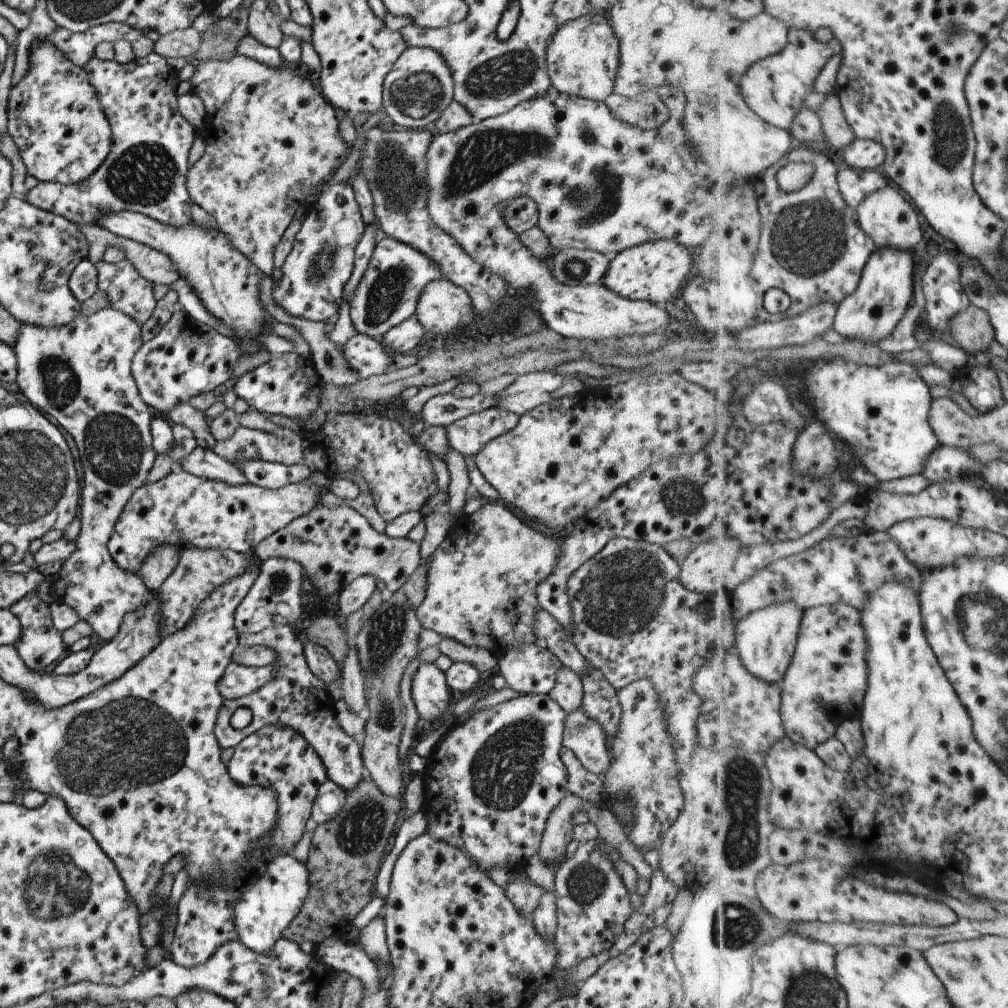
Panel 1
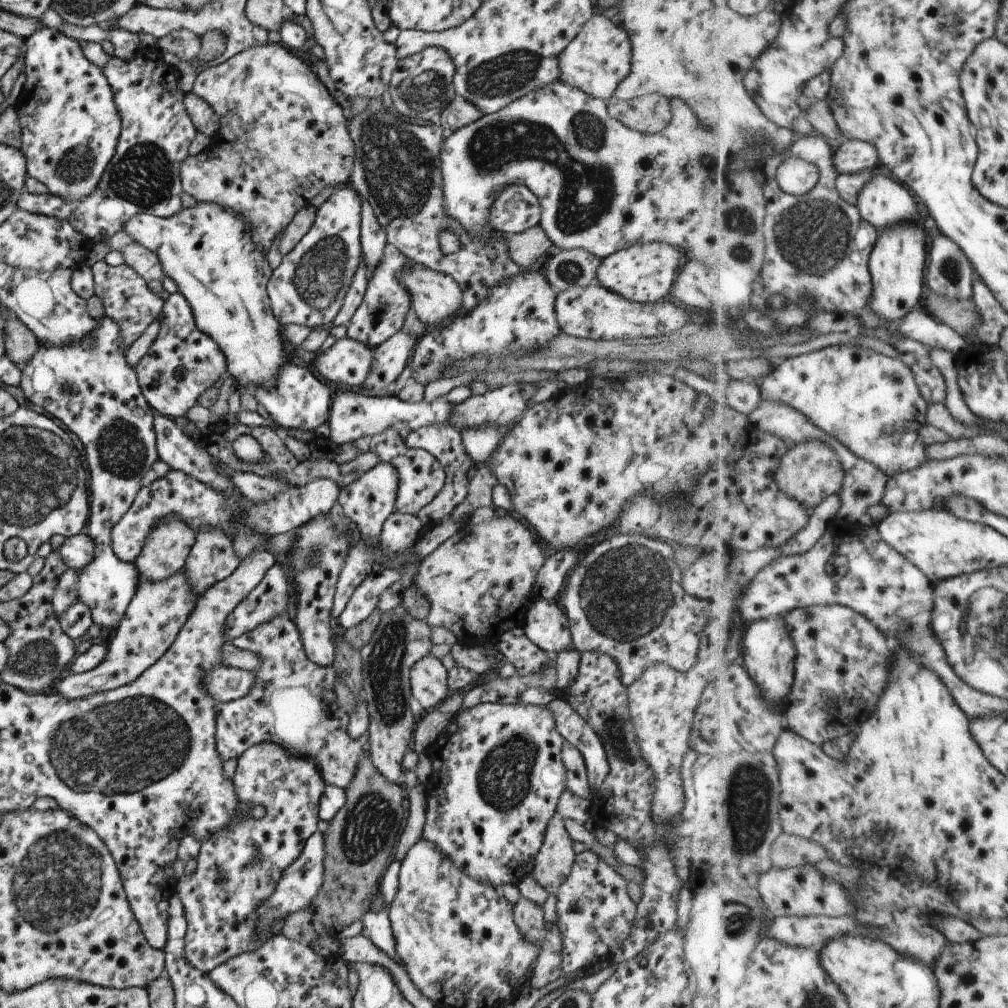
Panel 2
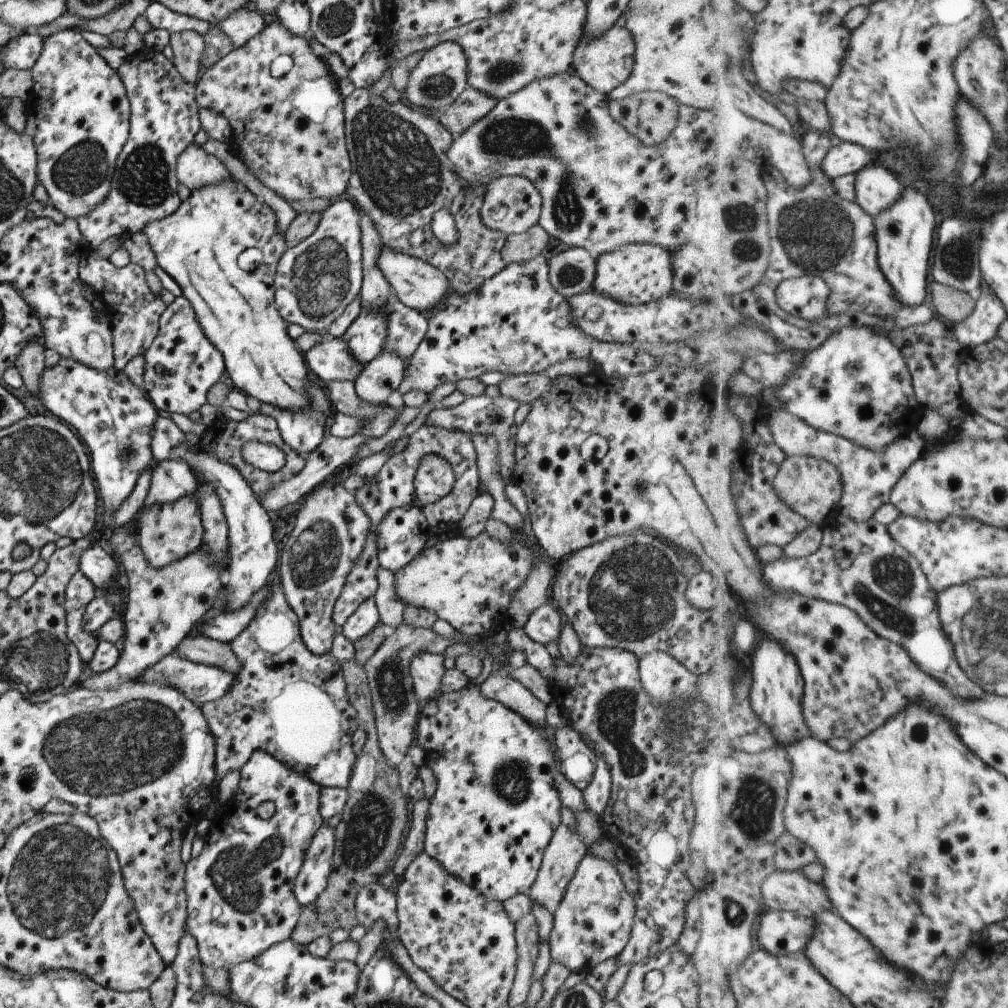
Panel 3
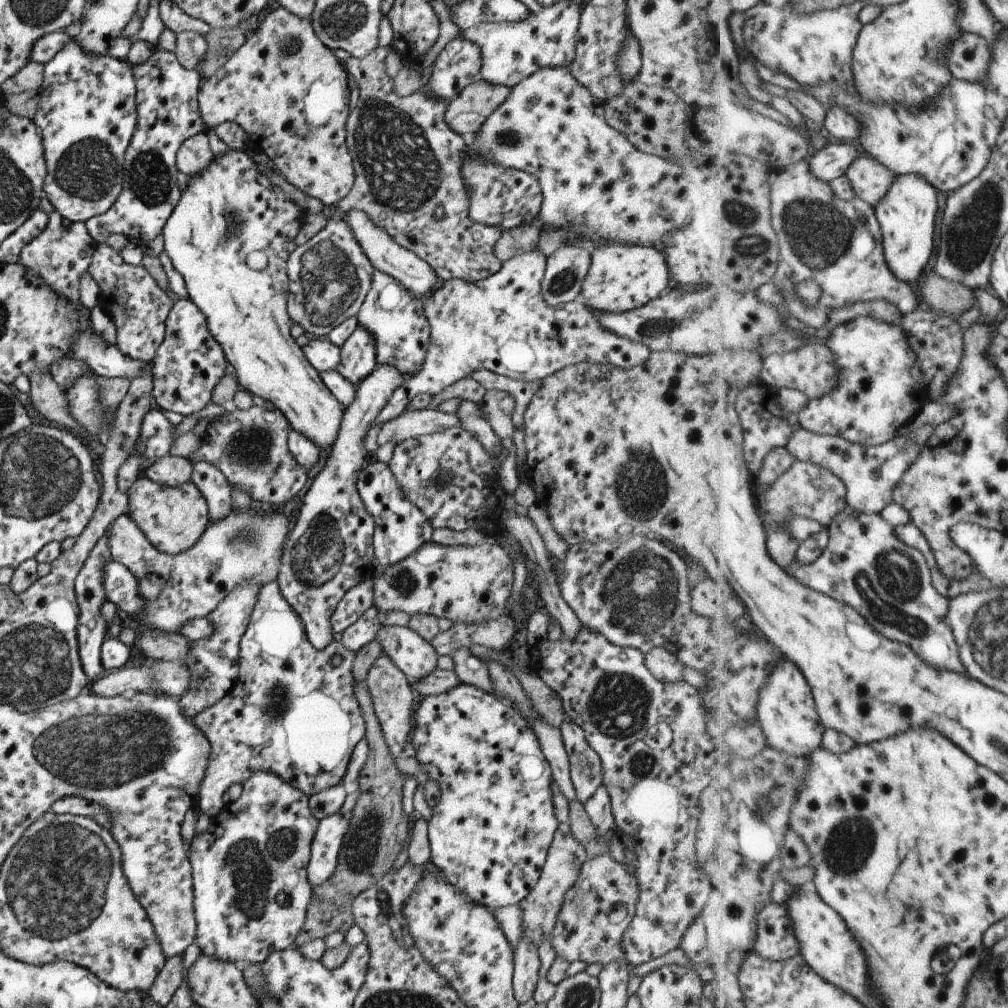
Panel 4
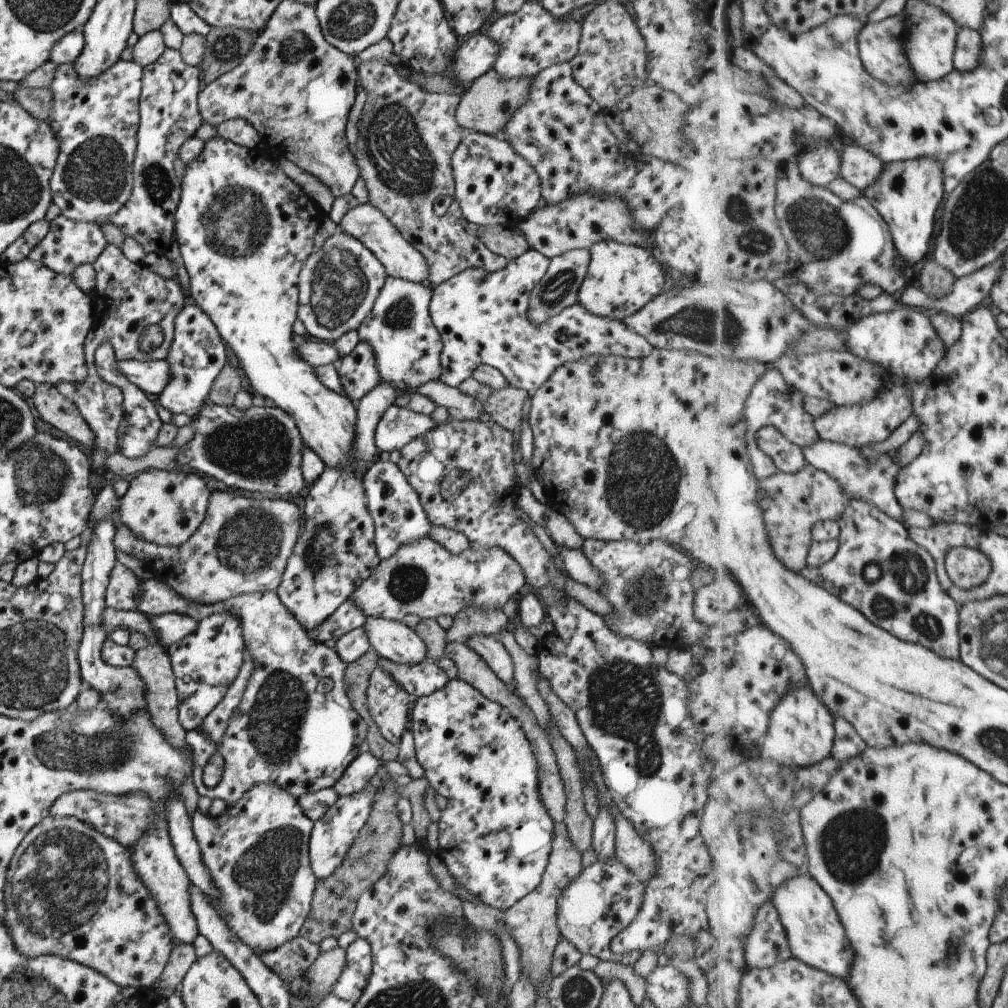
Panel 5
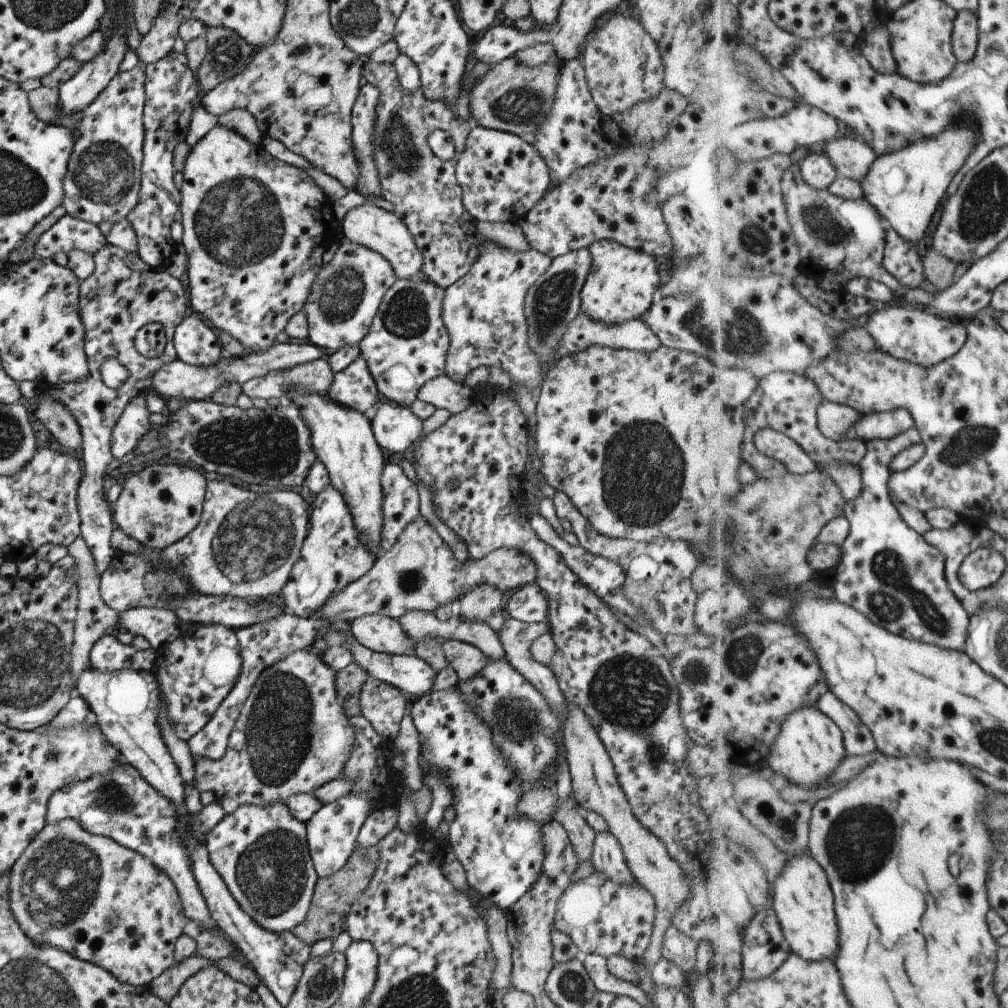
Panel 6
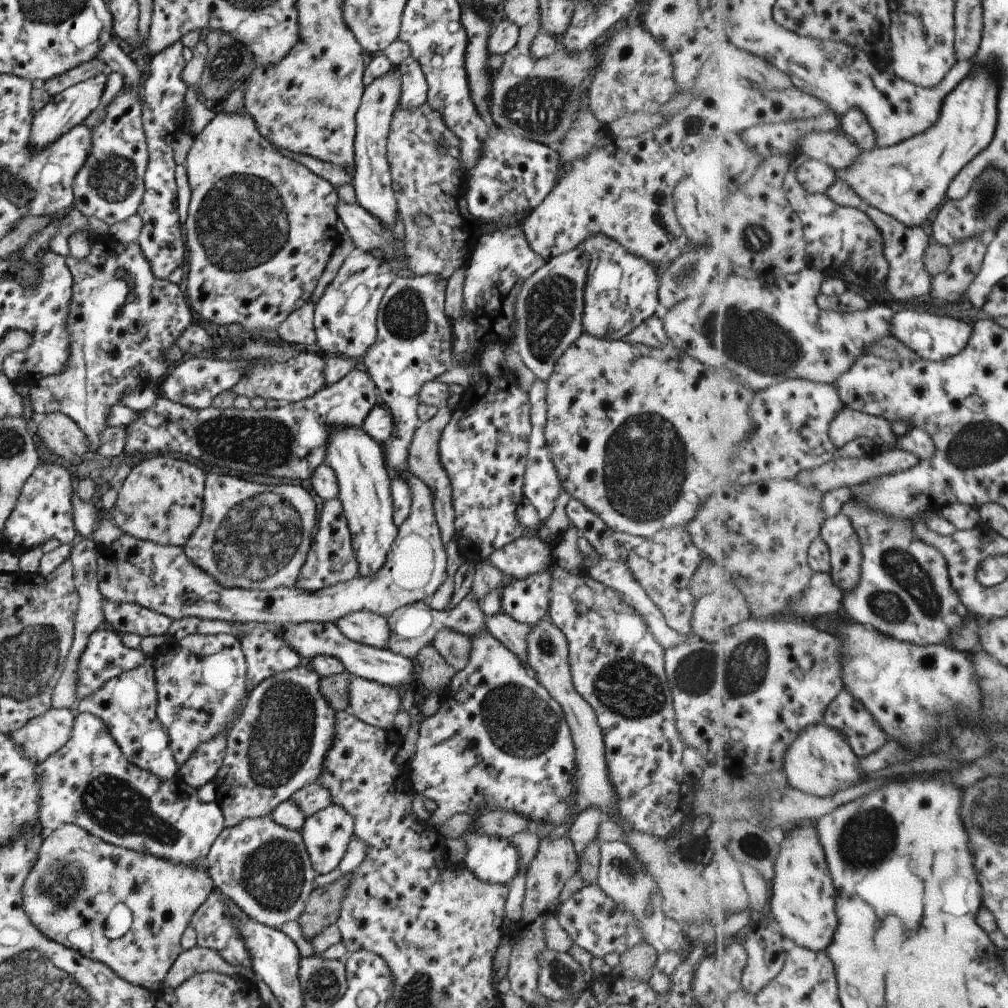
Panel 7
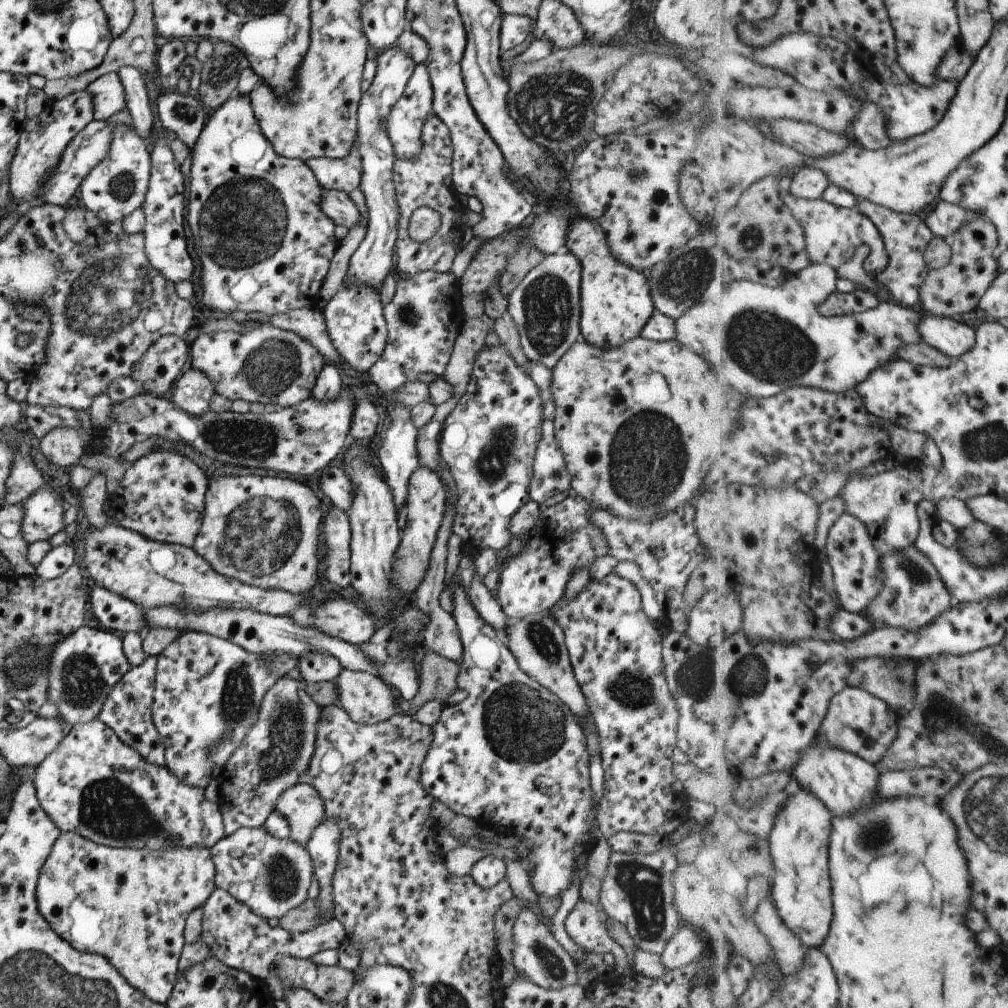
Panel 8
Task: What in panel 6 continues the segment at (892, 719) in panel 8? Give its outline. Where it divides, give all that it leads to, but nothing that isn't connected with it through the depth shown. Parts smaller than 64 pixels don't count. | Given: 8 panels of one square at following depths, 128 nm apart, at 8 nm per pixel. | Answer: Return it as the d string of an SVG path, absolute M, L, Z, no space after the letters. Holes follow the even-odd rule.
M829 691L823 694L817 707L832 718L843 731L847 757L865 756L878 748L872 730L863 722L859 713L835 693Z

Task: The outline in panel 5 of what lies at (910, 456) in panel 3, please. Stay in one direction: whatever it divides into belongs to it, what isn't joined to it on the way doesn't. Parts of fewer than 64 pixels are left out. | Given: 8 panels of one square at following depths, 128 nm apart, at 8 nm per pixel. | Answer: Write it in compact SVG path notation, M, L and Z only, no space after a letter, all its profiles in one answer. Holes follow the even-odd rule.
M825 439L816 442L810 447L805 447L803 450L808 464L838 479L850 499L865 499L875 503L882 511L885 511L894 519L902 520L903 509L905 508L899 502L895 492L898 472L901 470L901 466L894 461L892 454L881 457L871 463L869 459L862 455L862 452L857 447Z

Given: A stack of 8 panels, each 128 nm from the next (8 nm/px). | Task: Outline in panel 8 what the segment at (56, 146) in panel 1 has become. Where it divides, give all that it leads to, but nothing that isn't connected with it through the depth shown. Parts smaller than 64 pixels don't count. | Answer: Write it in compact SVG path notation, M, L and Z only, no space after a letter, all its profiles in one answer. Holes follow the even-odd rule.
M125 125L116 126L106 157L80 182L78 196L81 196L79 200L84 204L83 208L95 212L103 224L120 222L144 201L150 175L150 156L142 140L134 127L129 131Z

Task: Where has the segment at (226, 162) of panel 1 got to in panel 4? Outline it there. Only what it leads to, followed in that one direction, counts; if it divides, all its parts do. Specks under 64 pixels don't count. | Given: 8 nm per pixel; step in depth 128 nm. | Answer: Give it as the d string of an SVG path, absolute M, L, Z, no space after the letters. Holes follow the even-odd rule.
M278 5L274 10L269 10L259 17L254 23L253 30L247 35L246 41L220 66L210 77L202 78L198 88L196 99L200 117L207 124L222 121L236 122L246 133L252 149L263 151L275 165L277 174L281 175L286 182L303 191L307 196L320 200L328 210L336 202L339 202L351 190L354 181L354 170L351 155L345 142L345 121L349 114L349 91L350 80L340 60L333 55L333 50L327 48L314 33L310 19L298 17L284 6ZM206 131L197 133L179 145L176 152L176 169L190 177L206 169L213 157Z

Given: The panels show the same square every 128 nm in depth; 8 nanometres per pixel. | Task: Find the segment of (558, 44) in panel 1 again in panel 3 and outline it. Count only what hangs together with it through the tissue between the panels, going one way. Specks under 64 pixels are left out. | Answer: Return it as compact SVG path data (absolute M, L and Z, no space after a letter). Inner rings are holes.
M613 24L611 28L607 28L605 32L601 32L597 36L587 38L587 36L582 35L575 44L573 54L571 54L571 66L569 68L570 72L577 76L585 86L607 96L611 90L629 78L633 66L634 43L631 34L624 27L619 28Z

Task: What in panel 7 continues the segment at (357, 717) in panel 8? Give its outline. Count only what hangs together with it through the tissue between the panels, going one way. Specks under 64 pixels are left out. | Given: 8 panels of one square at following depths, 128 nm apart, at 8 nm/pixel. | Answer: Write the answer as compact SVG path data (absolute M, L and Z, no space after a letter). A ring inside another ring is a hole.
M351 675L348 678L349 712L365 724L387 730L400 710L401 694L380 682Z

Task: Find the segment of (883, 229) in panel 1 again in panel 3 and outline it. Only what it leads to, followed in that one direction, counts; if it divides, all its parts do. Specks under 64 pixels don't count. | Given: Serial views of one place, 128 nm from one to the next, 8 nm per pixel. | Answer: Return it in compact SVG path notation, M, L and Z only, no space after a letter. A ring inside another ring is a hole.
M866 166L857 174L856 201L874 217L894 205L906 189L887 166Z

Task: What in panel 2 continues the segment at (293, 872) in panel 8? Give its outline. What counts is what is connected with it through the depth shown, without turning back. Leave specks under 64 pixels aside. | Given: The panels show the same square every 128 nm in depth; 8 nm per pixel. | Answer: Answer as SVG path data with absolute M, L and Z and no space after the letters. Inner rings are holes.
M265 741L250 746L236 758L231 781L241 818L233 817L222 829L202 840L195 858L195 870L190 875L181 875L176 882L176 893L186 920L184 955L187 962L204 975L227 959L251 952L263 944L262 938L257 937L256 911L271 896L282 872L299 856L305 841L316 831L318 802L325 786L311 759L294 757L280 746ZM257 805L266 810L260 819L250 815L250 809Z

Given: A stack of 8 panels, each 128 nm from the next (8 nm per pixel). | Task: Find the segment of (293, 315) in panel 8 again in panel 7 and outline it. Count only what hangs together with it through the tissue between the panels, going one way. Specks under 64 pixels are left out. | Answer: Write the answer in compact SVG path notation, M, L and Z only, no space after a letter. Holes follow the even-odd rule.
M309 300L293 310L275 328L278 341L287 345L301 344L301 346L312 346L316 344L313 328L314 304Z

